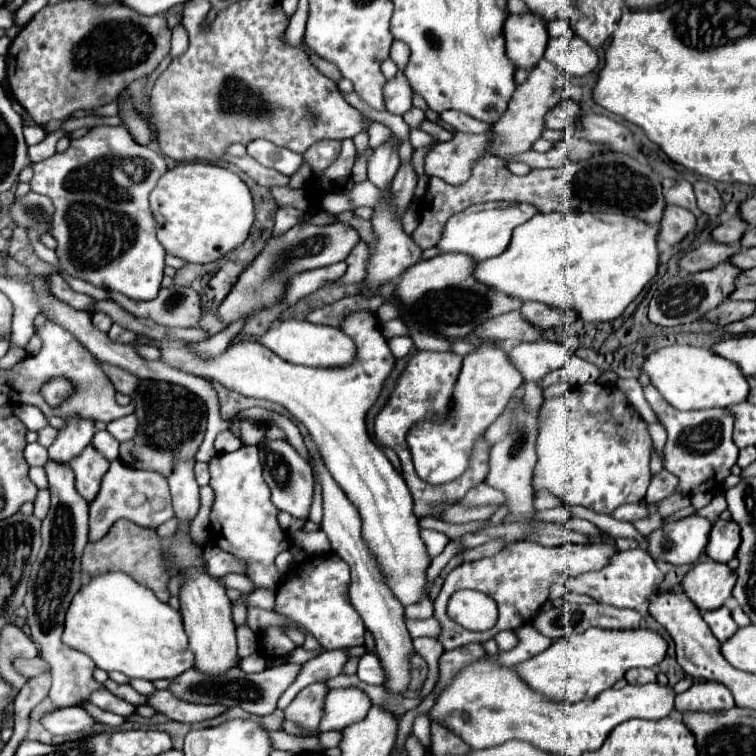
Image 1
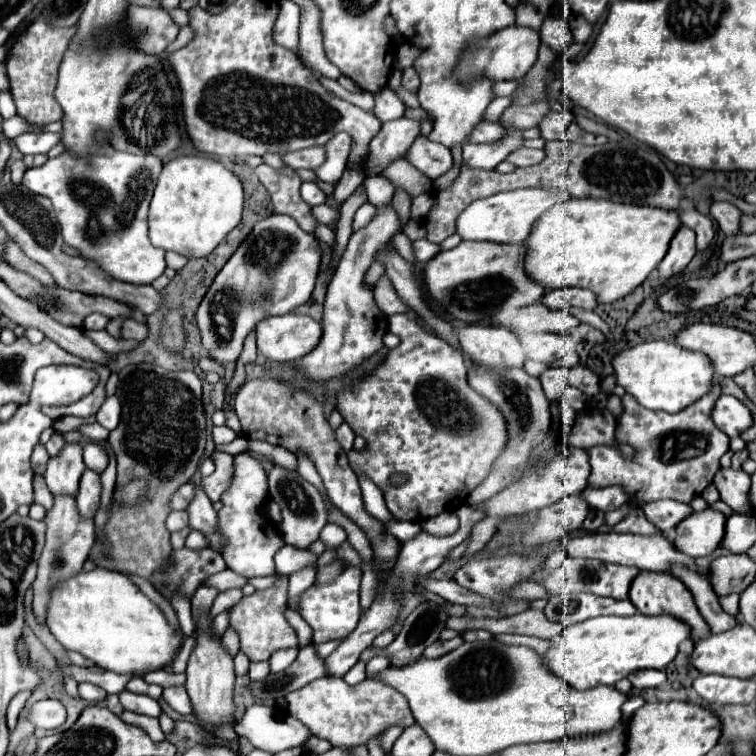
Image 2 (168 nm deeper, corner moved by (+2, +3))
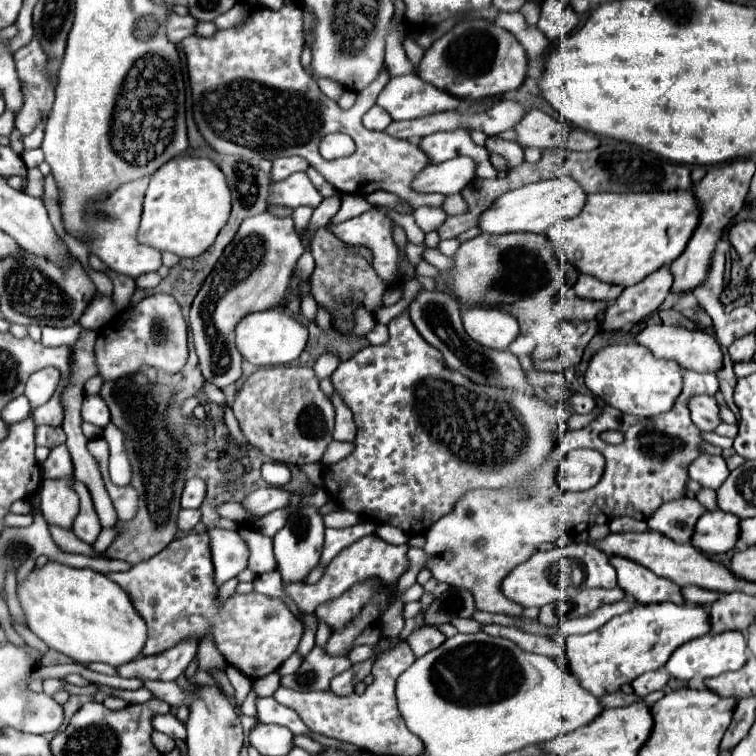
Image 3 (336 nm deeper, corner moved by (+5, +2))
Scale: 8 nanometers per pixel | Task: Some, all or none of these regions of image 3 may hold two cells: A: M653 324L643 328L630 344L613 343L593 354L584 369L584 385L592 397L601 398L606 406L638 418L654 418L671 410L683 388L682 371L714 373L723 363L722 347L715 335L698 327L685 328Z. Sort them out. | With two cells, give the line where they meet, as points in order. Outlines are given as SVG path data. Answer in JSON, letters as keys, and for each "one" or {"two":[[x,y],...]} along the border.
{"A":{"two":[[631,341],[642,345],[658,358],[673,360],[682,370]]}}

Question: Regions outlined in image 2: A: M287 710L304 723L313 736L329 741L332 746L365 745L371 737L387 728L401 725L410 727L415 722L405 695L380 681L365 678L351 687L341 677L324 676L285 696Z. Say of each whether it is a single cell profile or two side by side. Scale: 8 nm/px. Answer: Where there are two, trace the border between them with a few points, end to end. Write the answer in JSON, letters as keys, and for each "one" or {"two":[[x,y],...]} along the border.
{"A":"one"}

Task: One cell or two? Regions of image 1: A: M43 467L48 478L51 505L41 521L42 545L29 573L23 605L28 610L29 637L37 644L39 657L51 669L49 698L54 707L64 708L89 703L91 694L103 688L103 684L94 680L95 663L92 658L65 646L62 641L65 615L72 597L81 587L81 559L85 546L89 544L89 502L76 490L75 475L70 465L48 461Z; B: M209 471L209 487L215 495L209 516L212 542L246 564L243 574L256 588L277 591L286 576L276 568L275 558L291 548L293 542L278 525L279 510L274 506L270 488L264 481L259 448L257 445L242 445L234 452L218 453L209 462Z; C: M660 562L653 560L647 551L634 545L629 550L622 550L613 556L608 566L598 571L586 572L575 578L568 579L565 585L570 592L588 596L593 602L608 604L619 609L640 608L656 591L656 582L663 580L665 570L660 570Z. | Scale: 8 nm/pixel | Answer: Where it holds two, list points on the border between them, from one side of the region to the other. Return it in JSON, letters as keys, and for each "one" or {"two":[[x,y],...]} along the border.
{"A":"one","B":"one","C":"one"}

